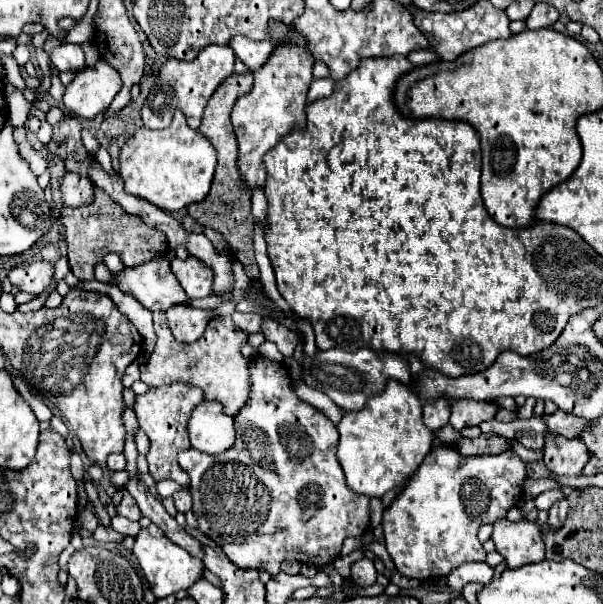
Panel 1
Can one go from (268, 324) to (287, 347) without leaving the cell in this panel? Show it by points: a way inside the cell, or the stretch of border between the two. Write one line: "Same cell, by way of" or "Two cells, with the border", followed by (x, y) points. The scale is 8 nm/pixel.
Same cell, by way of (277, 336)

